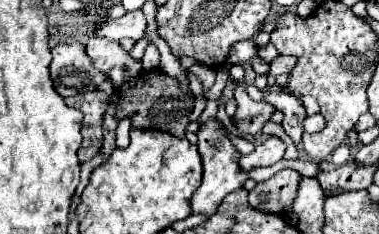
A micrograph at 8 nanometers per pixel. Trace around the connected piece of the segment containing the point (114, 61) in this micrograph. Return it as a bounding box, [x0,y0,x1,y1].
[85,37,141,89]

